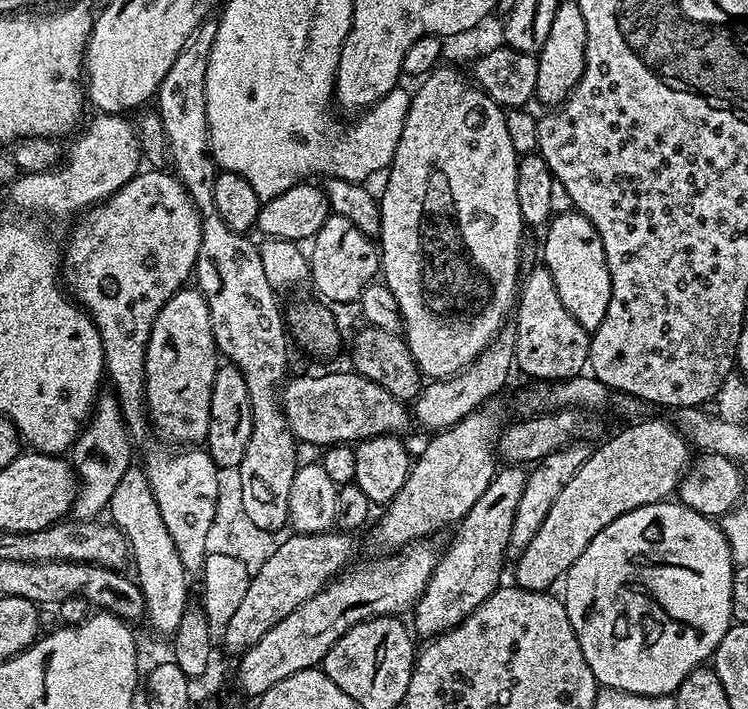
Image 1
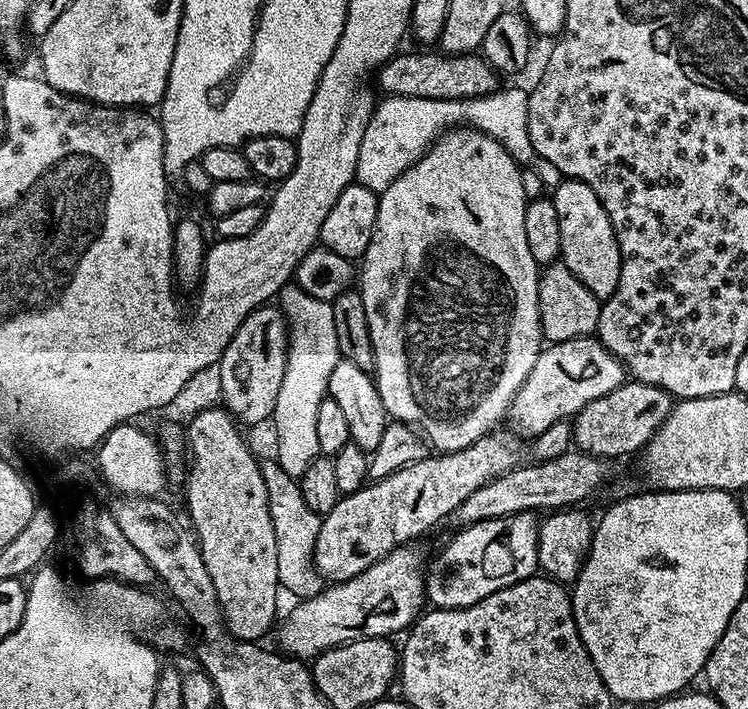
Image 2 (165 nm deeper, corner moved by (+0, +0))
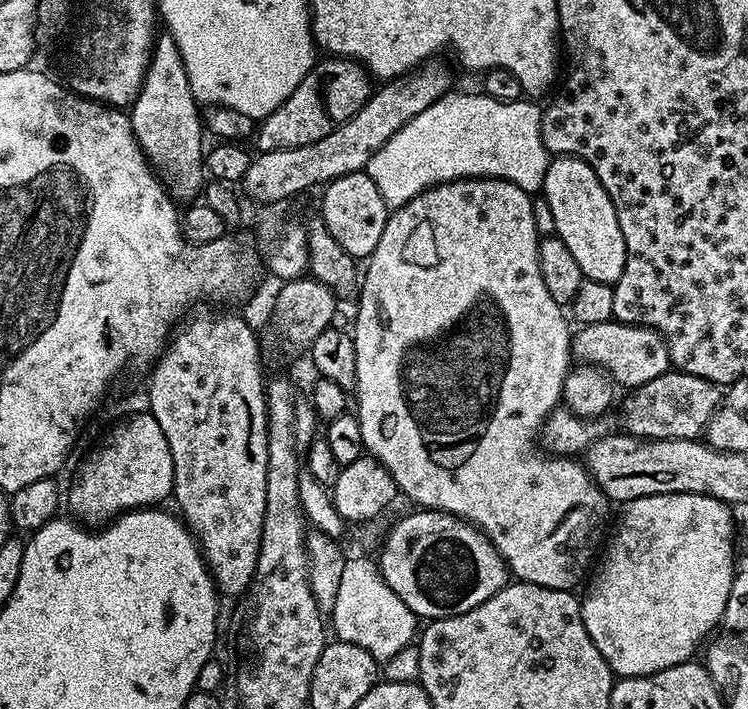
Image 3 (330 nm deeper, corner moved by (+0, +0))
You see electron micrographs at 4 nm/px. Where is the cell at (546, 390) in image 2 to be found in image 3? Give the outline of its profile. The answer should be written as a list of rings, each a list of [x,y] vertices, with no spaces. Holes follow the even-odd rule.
[[[611,319],[585,324],[579,331],[573,335],[571,355],[579,363],[603,368],[621,389],[637,388],[670,371],[666,342],[652,328],[641,324],[623,324],[620,320]]]

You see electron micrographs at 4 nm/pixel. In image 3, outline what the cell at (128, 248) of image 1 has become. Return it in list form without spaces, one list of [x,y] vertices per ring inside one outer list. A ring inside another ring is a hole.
[[[433,58],[420,65],[419,68],[413,68],[411,72],[403,72],[401,76],[395,76],[393,80],[383,81],[368,97],[367,102],[346,122],[342,122],[326,138],[318,138],[318,142],[298,146],[297,148],[287,148],[286,150],[274,150],[273,152],[260,152],[253,155],[250,162],[250,170],[246,170],[242,181],[242,187],[249,192],[256,200],[264,200],[265,205],[276,206],[281,202],[279,200],[288,200],[291,196],[296,196],[299,192],[304,192],[307,188],[312,188],[315,184],[319,186],[327,185],[330,180],[337,180],[340,176],[345,176],[351,172],[359,172],[367,169],[370,158],[378,151],[382,145],[388,141],[410,118],[418,118],[422,110],[429,106],[434,106],[438,98],[442,98],[453,87],[452,72],[444,64],[439,64],[439,59]]]

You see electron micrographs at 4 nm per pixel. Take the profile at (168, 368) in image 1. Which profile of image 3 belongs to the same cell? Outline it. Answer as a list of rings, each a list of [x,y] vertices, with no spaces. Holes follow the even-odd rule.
[[[160,34],[155,37],[140,92],[130,105],[130,119],[140,149],[168,176],[166,187],[169,193],[177,201],[195,201],[206,184],[206,128],[202,123],[201,105],[197,104],[190,90],[190,78],[186,78],[186,66],[182,66],[182,54],[178,54],[172,36]]]

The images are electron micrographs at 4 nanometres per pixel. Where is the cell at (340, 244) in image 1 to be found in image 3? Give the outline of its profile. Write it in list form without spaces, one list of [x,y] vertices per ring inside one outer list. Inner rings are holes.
[[[367,171],[351,172],[337,180],[330,180],[323,192],[324,201],[318,212],[324,218],[326,230],[334,234],[334,242],[338,242],[338,246],[342,246],[342,250],[346,250],[351,256],[371,256],[374,246],[378,246],[378,238],[382,238],[382,230],[386,230],[390,210],[382,194],[378,194],[378,186],[374,186]]]

